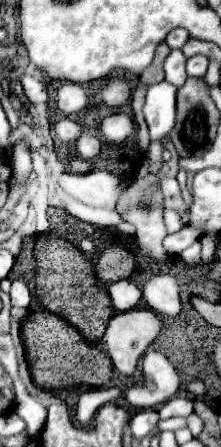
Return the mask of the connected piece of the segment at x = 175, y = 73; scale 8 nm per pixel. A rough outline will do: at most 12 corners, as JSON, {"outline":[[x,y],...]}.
{"outline":[[180,49],[166,57],[166,81],[182,87],[188,79],[186,57]]}

